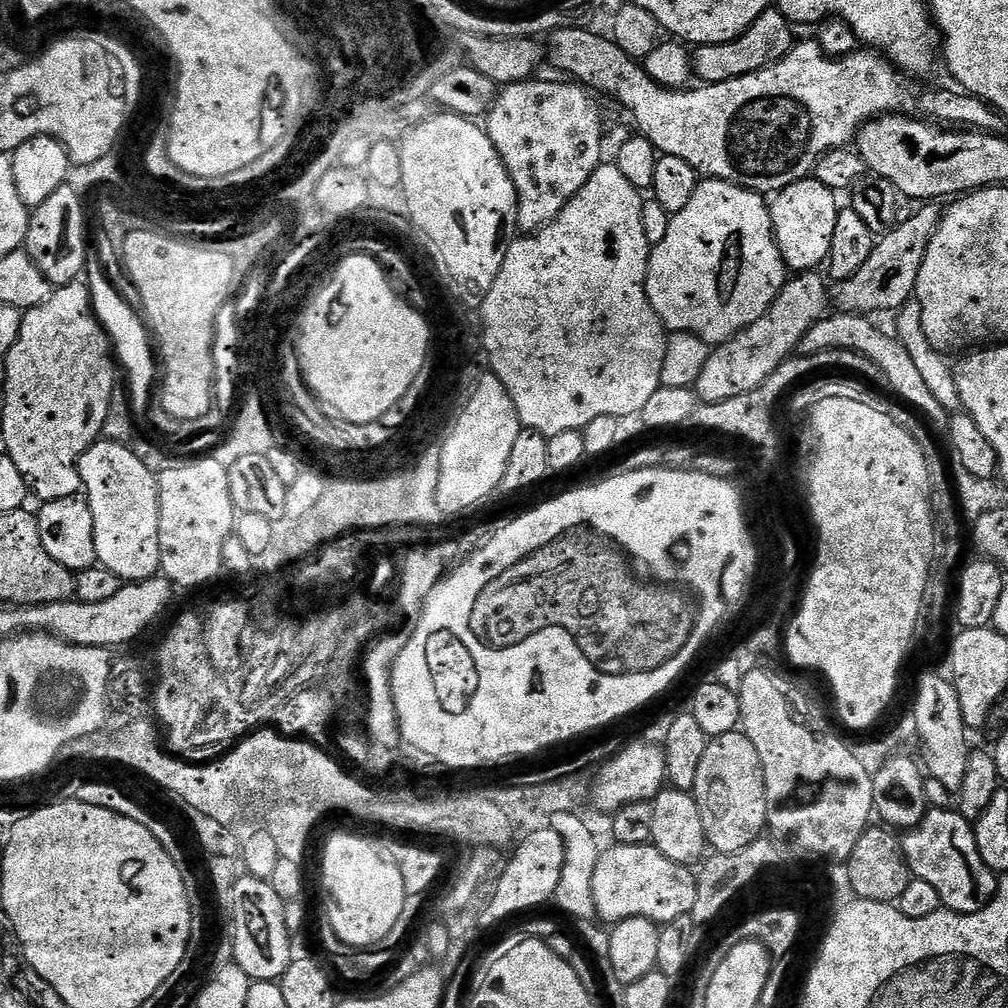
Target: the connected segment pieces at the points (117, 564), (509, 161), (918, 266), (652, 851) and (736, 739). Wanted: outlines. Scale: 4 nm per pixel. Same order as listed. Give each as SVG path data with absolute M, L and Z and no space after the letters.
M103 438L86 449L78 467L83 495L94 514L94 546L99 567L113 572L121 582L139 582L157 575L160 572L157 473L146 470L146 466L142 466L142 461L132 453L128 444Z
M533 78L499 89L493 106L486 115L486 131L494 142L516 191L516 226L521 233L531 234L545 228L567 206L570 198L590 182L590 174L602 163L604 120L600 117L601 101L589 89L575 83L555 84L552 80Z
M924 202L913 216L899 221L889 227L877 239L872 248L870 258L866 258L862 270L858 270L852 278L839 281L834 288L832 298L840 304L841 311L856 315L873 314L872 312L892 312L904 307L915 297L918 270L922 270L922 262L926 256L928 243L936 233L942 219L941 205L936 202Z
M655 844L605 847L594 869L593 900L600 920L609 920L615 926L626 918L646 918L657 926L687 916L694 906L697 873L691 867L675 864L662 854Z
M737 730L730 734L713 736L709 739L708 745L706 746L706 754L702 757L702 762L698 766L698 782L694 782L691 793L696 798L698 814L702 814L702 830L704 831L704 839L709 849L715 850L716 852L737 852L746 846L750 846L755 840L759 840L765 835L766 825L768 823L768 795L764 789L764 767L758 758L758 750L754 750L754 742L750 742L750 738L746 738L743 731Z

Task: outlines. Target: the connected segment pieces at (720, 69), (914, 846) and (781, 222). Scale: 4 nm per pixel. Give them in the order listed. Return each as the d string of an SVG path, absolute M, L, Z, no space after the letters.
M768 8L747 28L742 35L725 44L702 44L691 53L690 63L697 81L704 84L717 84L733 80L746 74L754 74L763 68L770 68L779 62L792 49L794 37L793 25L788 21L779 8Z
M932 808L916 828L903 833L904 857L913 877L938 890L941 905L947 911L969 916L982 910L998 894L998 876L991 872L978 854L973 821L962 818L958 810Z
M815 178L794 182L771 197L772 235L776 238L776 248L784 259L785 269L792 271L793 268L793 273L803 274L819 269L827 261L830 242L834 239L836 200L837 193L822 186Z

